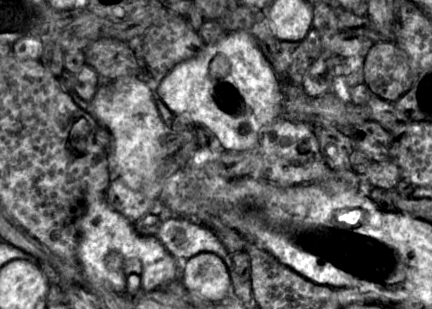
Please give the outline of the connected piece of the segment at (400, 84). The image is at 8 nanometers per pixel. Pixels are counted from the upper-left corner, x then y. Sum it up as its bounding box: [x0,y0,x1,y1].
[363,41,415,103]

